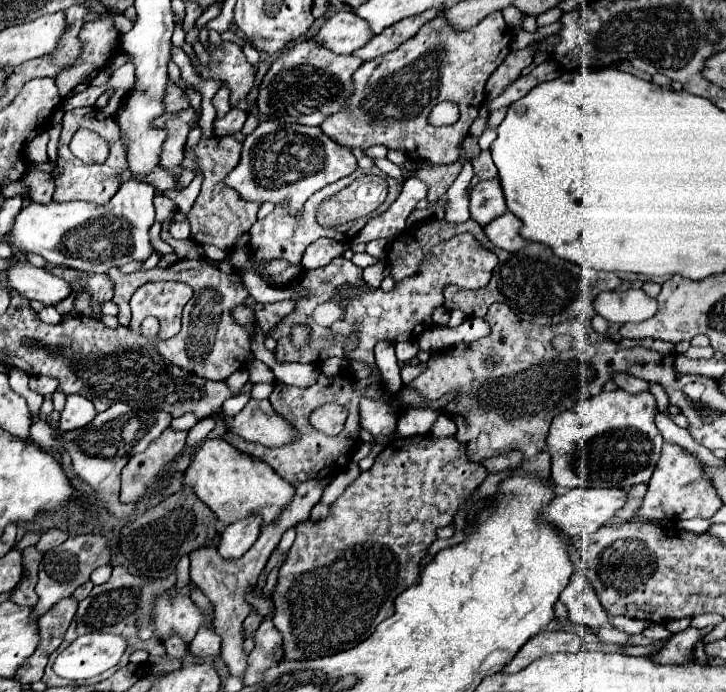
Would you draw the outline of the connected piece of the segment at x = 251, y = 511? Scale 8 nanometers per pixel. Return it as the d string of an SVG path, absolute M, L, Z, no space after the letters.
M206 439L198 447L192 465L184 473L184 485L192 485L196 495L216 513L224 525L250 515L260 515L262 527L272 525L280 517L282 509L286 509L286 505L290 505L294 499L294 487L274 473L270 465L238 453L224 439Z

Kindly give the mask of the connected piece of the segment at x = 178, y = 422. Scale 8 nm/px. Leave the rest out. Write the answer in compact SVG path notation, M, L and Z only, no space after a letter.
M186 413L186 415L178 417L178 419L174 419L174 431L188 431L196 423L198 423L196 417L192 413Z

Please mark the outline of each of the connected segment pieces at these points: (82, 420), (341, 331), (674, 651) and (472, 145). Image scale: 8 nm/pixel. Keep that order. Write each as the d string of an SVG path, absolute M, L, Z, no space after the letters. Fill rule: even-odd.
M70 395L70 397L66 397L64 411L60 413L60 429L62 431L72 431L72 429L84 427L94 417L96 417L96 409L86 397Z
M470 233L456 235L440 245L436 245L430 253L430 259L424 263L422 271L418 275L406 277L404 281L396 283L392 291L382 289L368 289L368 285L362 281L362 269L356 267L346 257L336 257L330 265L320 269L302 269L296 279L290 279L284 289L306 293L298 299L294 299L294 311L286 315L268 337L274 337L278 341L278 347L274 351L278 361L284 363L322 363L328 357L346 357L344 345L352 335L356 335L358 345L350 351L350 361L360 361L372 369L368 387L380 387L380 381L376 381L378 367L374 361L374 345L378 341L414 341L418 331L424 331L432 327L432 313L444 305L444 287L456 285L460 289L482 289L488 285L494 267L498 265L498 257L478 245ZM318 317L324 317L322 319ZM292 323L304 323L312 327L312 335L332 335L332 341L310 341L304 349L294 349L288 341L290 325Z
M688 627L676 635L672 635L666 645L662 649L658 649L656 653L648 655L650 661L658 663L658 665L666 665L666 663L672 663L672 665L688 665L694 661L694 649L696 649L696 643L704 637L706 633L700 631L700 629L694 629L694 627Z
M467 136L464 143L463 143L463 149L466 153L466 156L470 159L473 159L477 157L481 151L479 145L478 145L478 138Z

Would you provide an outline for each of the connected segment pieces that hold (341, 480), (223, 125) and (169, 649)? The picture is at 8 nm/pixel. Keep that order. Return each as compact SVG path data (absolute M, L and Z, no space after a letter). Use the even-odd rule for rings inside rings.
M350 462L340 474L337 474L332 482L325 488L320 503L331 505L336 499L342 495L346 487L357 479L361 471L355 462ZM346 470L346 471L343 471Z
M230 109L226 117L214 121L214 133L218 137L224 137L224 135L230 135L234 131L240 131L242 125L244 125L244 121L246 121L246 111L242 111L242 109Z
M170 635L164 641L164 647L166 647L166 653L170 653L170 657L178 657L178 659L182 659L182 655L186 651L186 645L182 645L182 639L176 635Z

